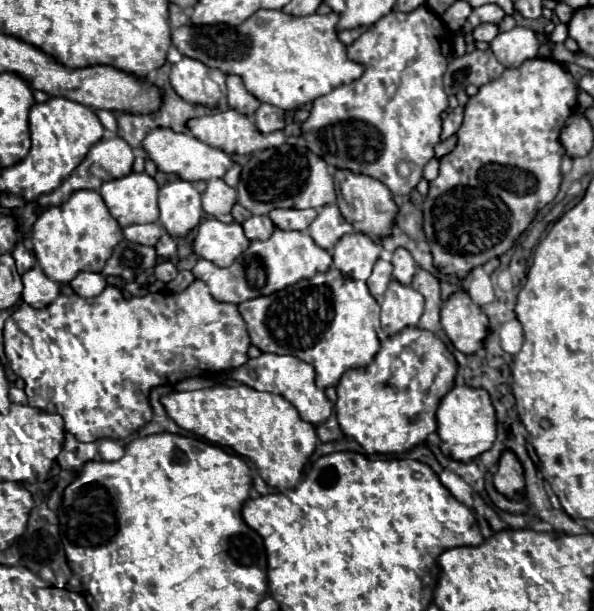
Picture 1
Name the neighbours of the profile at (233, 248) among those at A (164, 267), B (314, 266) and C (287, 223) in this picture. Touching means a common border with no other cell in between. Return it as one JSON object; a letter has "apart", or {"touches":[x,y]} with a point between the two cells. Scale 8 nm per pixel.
{"A":"apart","B":{"touches":[220,265]},"C":"apart"}

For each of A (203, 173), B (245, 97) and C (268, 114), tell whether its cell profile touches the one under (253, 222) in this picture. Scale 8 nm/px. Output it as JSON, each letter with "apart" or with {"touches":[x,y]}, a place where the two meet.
{"A":"apart","B":"apart","C":"apart"}

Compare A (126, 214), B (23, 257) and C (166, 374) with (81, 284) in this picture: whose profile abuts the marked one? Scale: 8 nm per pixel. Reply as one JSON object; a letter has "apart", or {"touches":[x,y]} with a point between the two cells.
{"A":"apart","B":"apart","C":{"touches":[91,297]}}

